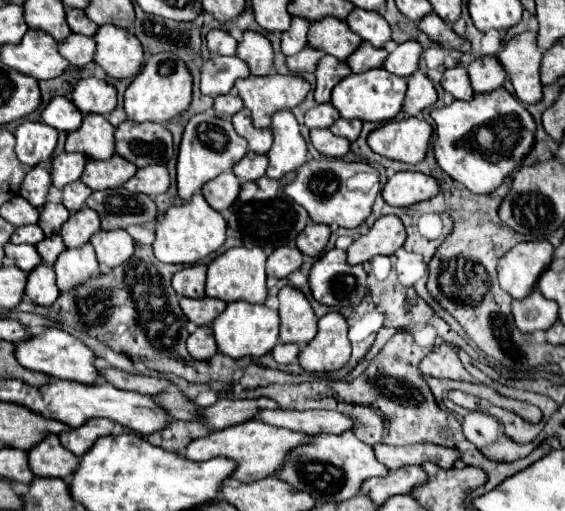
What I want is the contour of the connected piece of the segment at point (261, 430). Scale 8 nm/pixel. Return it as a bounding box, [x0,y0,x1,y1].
[184,420,312,482]

